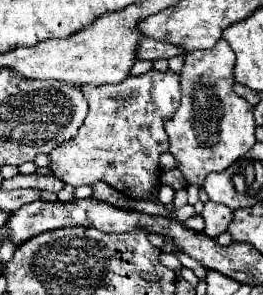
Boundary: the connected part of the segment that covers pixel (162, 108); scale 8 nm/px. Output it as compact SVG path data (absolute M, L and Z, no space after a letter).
M156 69L148 71L146 75L128 75L122 83L116 85L102 85L102 87L92 87L92 85L82 85L80 87L82 95L86 97L90 111L86 115L86 121L78 129L78 133L64 141L62 145L54 147L50 153L50 169L54 177L60 181L80 187L80 185L92 185L96 181L104 181L116 191L132 197L132 199L144 199L148 195L158 195L158 157L160 153L168 151L168 137L164 131L166 121L174 115L174 111L180 105L180 77L172 71L160 73Z

